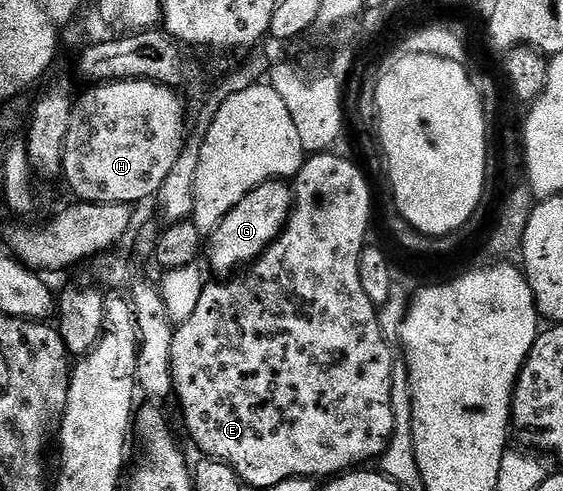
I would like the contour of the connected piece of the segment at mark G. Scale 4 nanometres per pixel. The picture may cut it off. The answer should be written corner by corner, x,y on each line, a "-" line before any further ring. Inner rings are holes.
286,180
266,181
261,187
249,191
219,226
209,235
205,245
205,261
211,264
215,275
231,275
240,267
260,257
270,245
277,240
287,223
293,204
293,189
-
239,265
239,266
238,266

